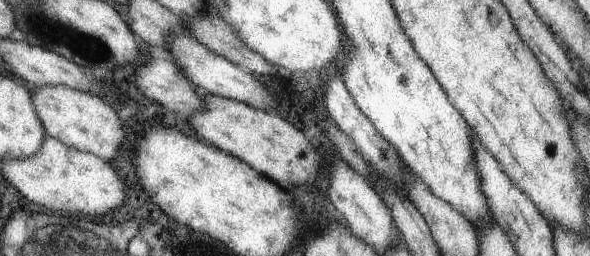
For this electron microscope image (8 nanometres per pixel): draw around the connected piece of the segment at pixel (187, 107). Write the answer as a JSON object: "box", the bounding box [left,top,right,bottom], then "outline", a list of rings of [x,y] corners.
{"box":[133,57,205,117],"outline":[[[152,57],[151,62],[134,66],[133,80],[135,86],[141,90],[141,94],[149,100],[154,100],[157,104],[165,107],[171,112],[180,112],[186,117],[191,116],[195,111],[202,109],[202,98],[205,96],[200,90],[195,90],[194,86],[183,76],[175,63],[161,58]]]}

